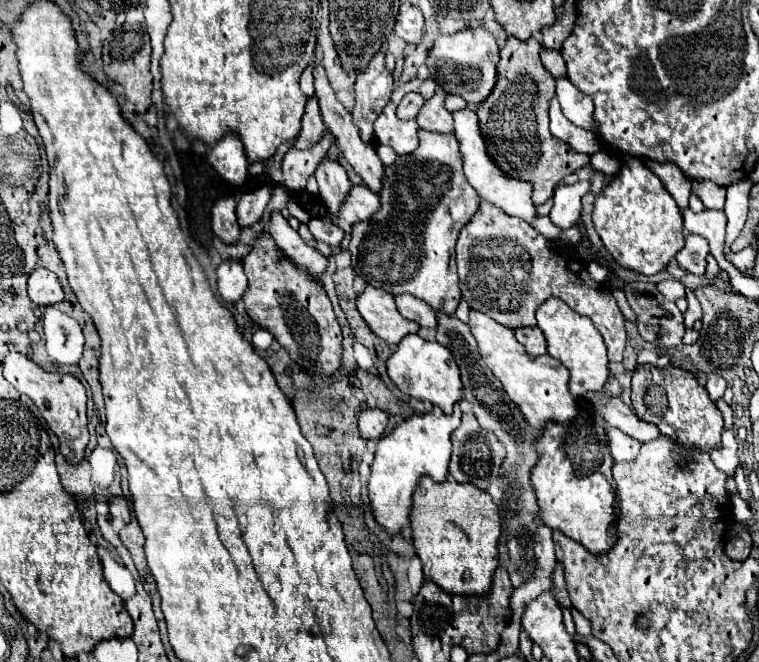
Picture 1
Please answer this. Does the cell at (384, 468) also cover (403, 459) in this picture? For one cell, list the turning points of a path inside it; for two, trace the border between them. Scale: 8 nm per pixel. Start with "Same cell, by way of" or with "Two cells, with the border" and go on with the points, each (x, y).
Same cell, by way of (393, 463)

